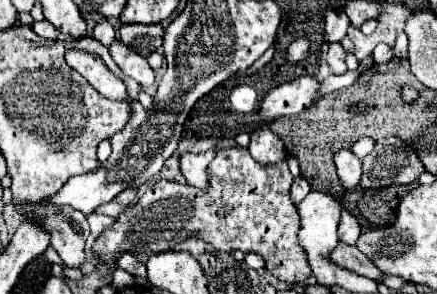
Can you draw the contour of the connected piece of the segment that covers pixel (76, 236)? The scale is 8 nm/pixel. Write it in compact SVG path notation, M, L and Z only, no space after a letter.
M43 202L37 206L19 206L27 216L39 218L51 232L51 246L61 256L65 268L81 268L87 260L85 238L89 236L89 224L85 214L73 208L53 208Z

